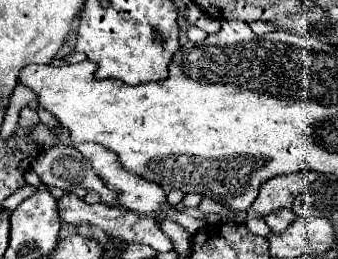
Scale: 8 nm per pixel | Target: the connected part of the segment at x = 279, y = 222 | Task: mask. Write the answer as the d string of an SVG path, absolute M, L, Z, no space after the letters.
M281 209L281 211L269 213L269 215L265 217L265 221L267 221L267 225L271 227L273 233L281 233L281 231L285 231L295 219L297 219L297 215L295 215L291 209Z

